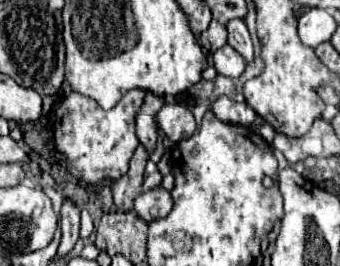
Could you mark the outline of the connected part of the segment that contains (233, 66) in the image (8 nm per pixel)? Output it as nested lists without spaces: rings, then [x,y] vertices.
[[[225,44],[213,54],[213,64],[219,74],[229,76],[229,78],[239,78],[245,70],[243,56],[237,50],[233,50],[229,44]]]

